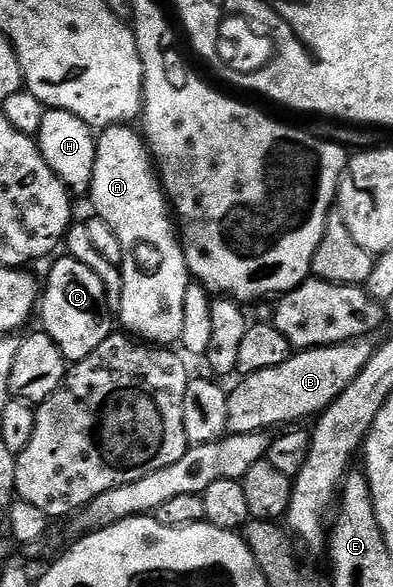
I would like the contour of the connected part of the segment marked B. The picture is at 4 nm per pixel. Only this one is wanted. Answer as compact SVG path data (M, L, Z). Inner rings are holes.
M370 337L355 338L352 342L342 342L340 346L315 346L311 350L292 353L285 364L277 368L265 368L265 372L248 374L227 396L227 428L233 434L261 434L276 428L287 428L299 424L302 418L314 419L353 380L357 372L369 364L376 343ZM274 426L279 426L275 427Z

